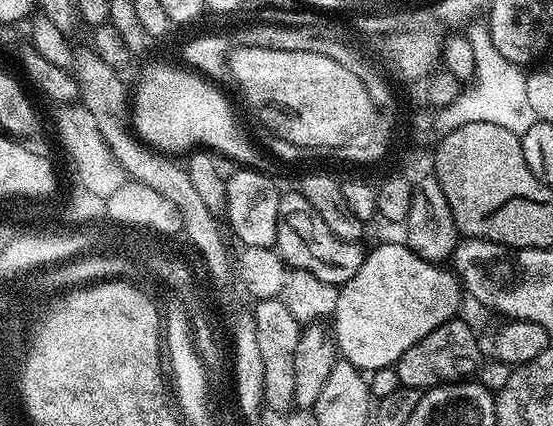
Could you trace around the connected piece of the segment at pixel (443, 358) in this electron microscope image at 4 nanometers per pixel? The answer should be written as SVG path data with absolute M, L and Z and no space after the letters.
M452 319L441 323L441 327L429 331L425 339L413 343L413 347L409 347L405 355L401 355L401 359L393 366L399 376L400 386L426 391L436 385L458 383L470 378L478 370L481 364L479 345L470 327L459 320Z

